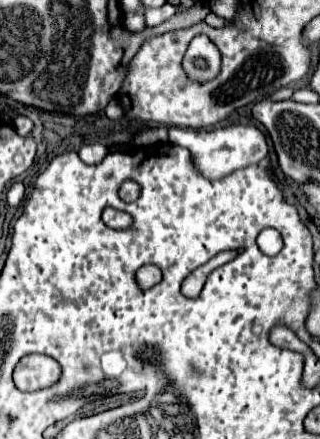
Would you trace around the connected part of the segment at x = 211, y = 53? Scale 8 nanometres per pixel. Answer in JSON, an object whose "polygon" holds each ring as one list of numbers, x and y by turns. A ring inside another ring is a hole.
{"polygon":[[196,35,184,55,184,69,188,71,190,79,196,81,208,81,214,79,220,71,220,55,218,47,206,37,206,35],[204,59,206,67,198,67,194,61]]}

